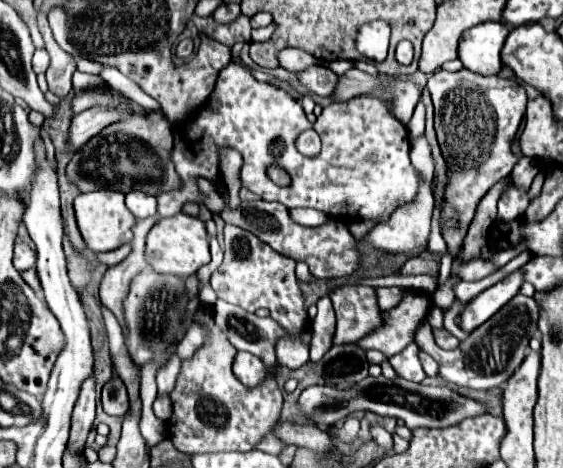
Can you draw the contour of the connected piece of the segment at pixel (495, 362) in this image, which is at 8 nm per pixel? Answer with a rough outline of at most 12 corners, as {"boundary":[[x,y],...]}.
{"boundary":[[517,293],[453,351],[431,325],[415,343],[447,383],[501,387],[537,331],[537,301]]}

